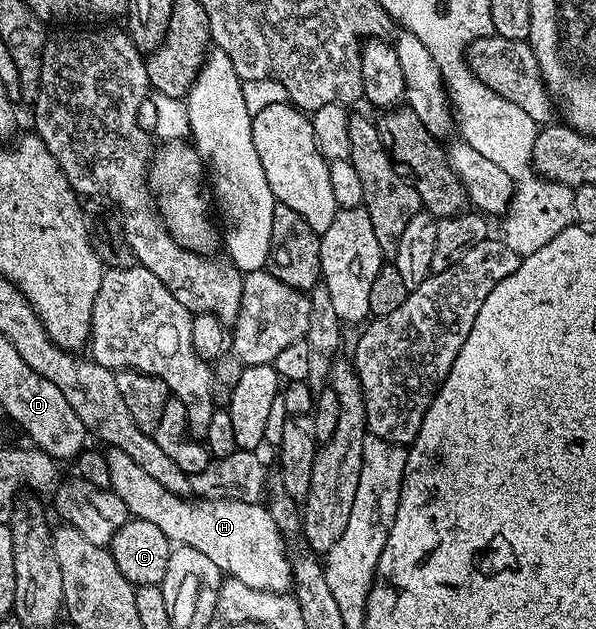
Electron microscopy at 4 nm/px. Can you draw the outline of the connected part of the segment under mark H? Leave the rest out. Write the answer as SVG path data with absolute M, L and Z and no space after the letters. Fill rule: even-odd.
M110 449L105 452L105 457L109 490L124 501L133 518L152 521L152 525L160 528L160 533L164 533L171 544L204 553L204 557L209 557L221 569L223 576L244 581L244 585L251 589L283 593L291 590L294 568L288 555L286 559L287 540L276 521L272 521L267 506L261 502L183 497L169 492L151 474L144 473L128 454Z

